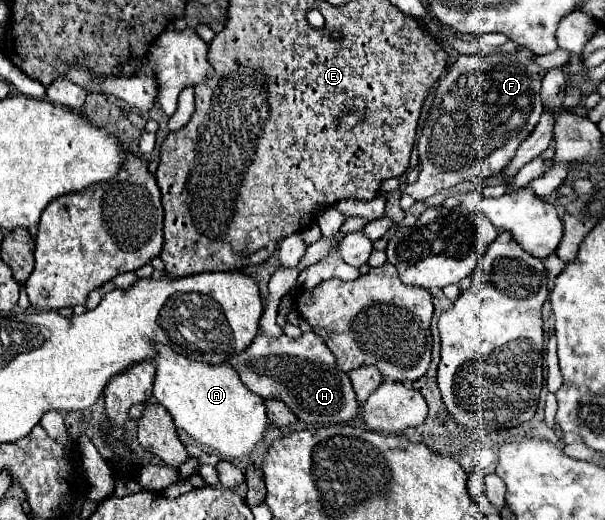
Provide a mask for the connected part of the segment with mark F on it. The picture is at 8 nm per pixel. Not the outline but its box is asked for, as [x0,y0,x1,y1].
[403,48,545,200]

